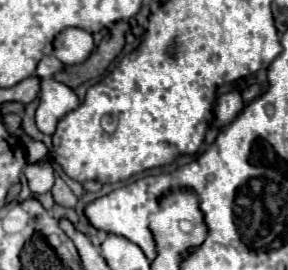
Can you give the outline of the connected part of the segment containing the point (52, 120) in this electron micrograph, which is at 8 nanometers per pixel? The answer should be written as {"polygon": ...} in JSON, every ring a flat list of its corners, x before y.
{"polygon":[[48,55,36,67,36,77,40,79,40,105,36,109,36,125,46,135,52,135,58,121,80,105,76,93,54,79,54,73,60,71,62,65,64,63,60,59]]}

